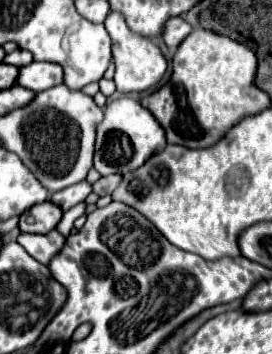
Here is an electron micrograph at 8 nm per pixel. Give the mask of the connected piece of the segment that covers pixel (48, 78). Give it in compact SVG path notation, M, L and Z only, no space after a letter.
M32 61L30 65L18 69L18 85L34 93L46 91L58 83L62 83L62 69L56 67L56 63Z

